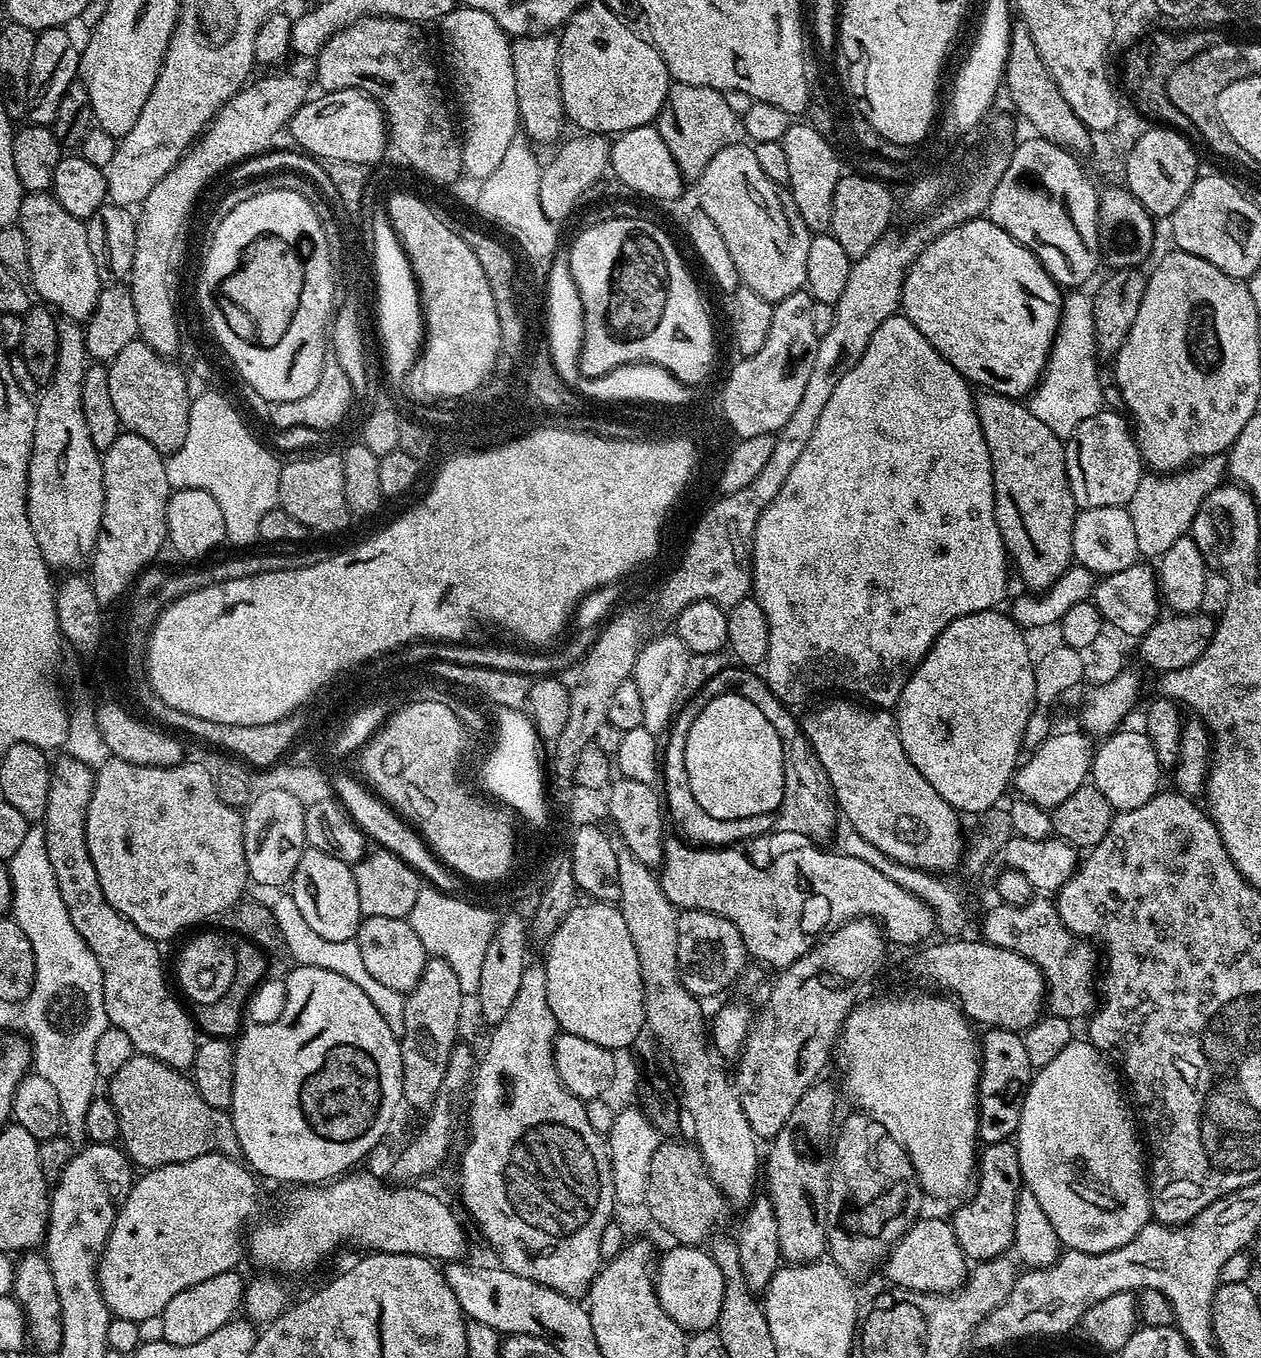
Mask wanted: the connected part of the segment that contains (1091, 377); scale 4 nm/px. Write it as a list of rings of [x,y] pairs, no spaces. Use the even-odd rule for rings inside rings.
[[[1082,290],[1069,291],[1063,302],[1063,312],[1060,315],[1060,326],[1056,331],[1055,342],[1052,343],[1051,354],[1048,356],[1047,366],[1041,376],[1040,383],[1036,385],[1028,400],[1028,405],[1032,414],[1039,419],[1050,430],[1063,440],[1071,439],[1071,436],[1086,420],[1103,409],[1102,386],[1098,378],[1098,353],[1096,340],[1096,327],[1094,326],[1094,308],[1092,296],[1084,294]]]

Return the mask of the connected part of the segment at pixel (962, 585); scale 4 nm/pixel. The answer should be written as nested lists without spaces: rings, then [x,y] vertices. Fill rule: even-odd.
[[[903,314],[886,318],[886,322],[882,322],[882,326],[878,326],[878,330],[874,330],[874,338],[870,338],[870,346],[866,346],[862,358],[858,358],[858,362],[854,367],[846,374],[842,374],[842,382],[838,382],[838,387],[834,389],[834,394],[822,409],[822,418],[818,418],[818,427],[810,437],[806,450],[802,450],[801,456],[798,457],[798,462],[794,462],[794,466],[790,469],[790,474],[782,482],[782,488],[778,490],[778,494],[768,506],[760,509],[760,517],[756,523],[754,538],[752,539],[751,595],[762,606],[762,614],[766,614],[766,626],[770,626],[770,650],[766,650],[766,658],[762,665],[764,681],[768,683],[770,690],[774,690],[777,698],[789,706],[797,706],[796,704],[802,703],[803,700],[810,699],[815,692],[824,692],[829,688],[830,691],[836,692],[832,694],[847,694],[849,697],[859,698],[861,701],[877,708],[895,709],[900,703],[900,695],[906,686],[906,682],[912,677],[912,671],[921,664],[925,654],[931,650],[932,644],[942,634],[942,630],[946,630],[946,626],[950,626],[950,622],[954,622],[966,614],[990,612],[1000,606],[1000,603],[1004,600],[1004,595],[1008,592],[1008,572],[1010,576],[1010,557],[1004,551],[1002,534],[998,530],[998,522],[994,518],[992,459],[990,458],[990,450],[986,446],[986,438],[982,434],[982,426],[978,422],[973,389],[964,376],[958,374],[958,370],[954,370],[954,366],[950,366],[950,362],[946,362],[946,358],[942,358],[942,354],[938,354],[938,350],[934,350],[934,346],[930,346],[930,342],[926,342],[926,338],[922,338],[922,334],[918,330],[918,326],[914,326],[914,322],[907,320]]]

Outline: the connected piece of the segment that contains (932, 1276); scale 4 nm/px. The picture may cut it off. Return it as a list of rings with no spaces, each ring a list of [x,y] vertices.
[[[917,1219],[900,1241],[893,1244],[882,1267],[888,1275],[889,1285],[909,1288],[915,1292],[954,1292],[964,1285],[970,1271],[970,1261],[965,1256],[951,1223],[944,1220]]]

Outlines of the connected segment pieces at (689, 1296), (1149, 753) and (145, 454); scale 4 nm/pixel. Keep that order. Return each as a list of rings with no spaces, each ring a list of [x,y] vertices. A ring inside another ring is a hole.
[[[672,1246],[672,1249],[658,1260],[658,1271],[655,1273],[656,1297],[683,1328],[685,1333],[706,1332],[715,1329],[718,1312],[722,1310],[722,1270],[718,1270],[718,1262],[714,1262],[711,1251],[700,1246]]]
[[[1117,730],[1107,737],[1095,749],[1095,756],[1092,760],[1090,780],[1098,790],[1106,797],[1106,802],[1116,812],[1134,810],[1161,791],[1160,775],[1162,769],[1158,762],[1158,754],[1154,754],[1154,746],[1150,742],[1147,732],[1124,732]]]
[[[121,431],[120,437],[103,453],[102,459],[104,509],[96,550],[90,561],[90,583],[101,605],[108,606],[115,596],[123,597],[136,577],[166,548],[170,489],[165,457],[137,432]]]

